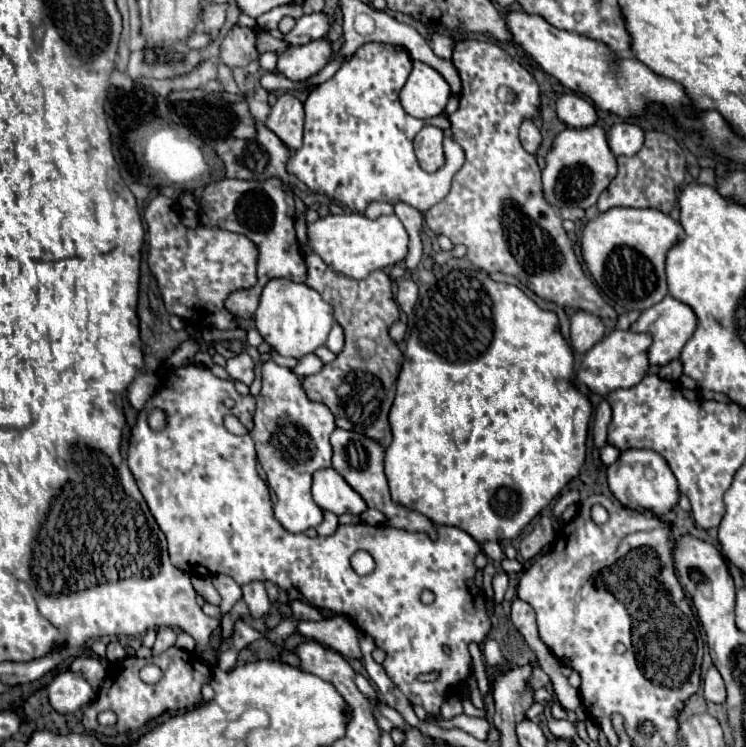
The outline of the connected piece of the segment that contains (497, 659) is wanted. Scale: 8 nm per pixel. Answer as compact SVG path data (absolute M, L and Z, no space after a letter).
M490 639L484 641L484 657L486 657L488 665L492 665L496 669L504 669L504 657L502 657L496 641L490 641Z

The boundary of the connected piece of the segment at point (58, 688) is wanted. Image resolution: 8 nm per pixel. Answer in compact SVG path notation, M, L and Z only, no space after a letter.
M66 671L54 677L54 681L48 685L48 701L54 711L60 715L74 713L76 709L88 705L94 699L94 689L86 679L80 675Z

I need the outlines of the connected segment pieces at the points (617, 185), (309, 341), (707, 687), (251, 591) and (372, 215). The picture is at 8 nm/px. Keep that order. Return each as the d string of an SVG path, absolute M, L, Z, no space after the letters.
M648 131L644 147L632 157L618 157L618 175L600 195L596 207L600 213L612 207L652 207L670 213L676 205L676 189L682 185L686 173L684 151L676 139L664 131Z
M270 279L260 295L260 305L254 315L256 329L264 341L284 357L300 359L314 353L326 343L326 337L334 325L332 307L320 297L318 291L304 283L292 283L290 279Z
M710 667L704 677L704 697L712 703L724 703L726 701L726 687L722 681L722 675L716 667Z
M252 581L248 585L242 587L242 597L250 609L250 617L252 619L262 619L268 615L270 611L270 601L268 601L268 595L266 595L266 589L264 589L264 583L260 581Z
M374 201L374 203L368 205L368 209L366 209L364 215L368 219L378 219L380 215L392 215L392 213L394 213L394 207L390 203L378 203L378 201Z

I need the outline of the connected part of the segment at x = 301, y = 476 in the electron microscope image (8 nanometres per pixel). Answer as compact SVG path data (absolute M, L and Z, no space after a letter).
M272 361L262 363L262 389L254 413L254 429L250 431L256 453L266 471L268 485L276 495L274 515L290 533L304 533L322 523L322 509L314 503L310 485L312 473L326 467L332 459L330 433L336 429L334 415L322 403L312 403L300 387L300 377L290 369Z

